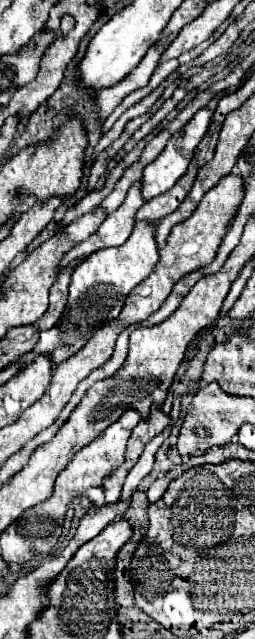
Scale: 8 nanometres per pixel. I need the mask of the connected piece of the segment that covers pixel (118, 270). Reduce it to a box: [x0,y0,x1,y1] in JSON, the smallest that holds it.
[18,221,158,365]

